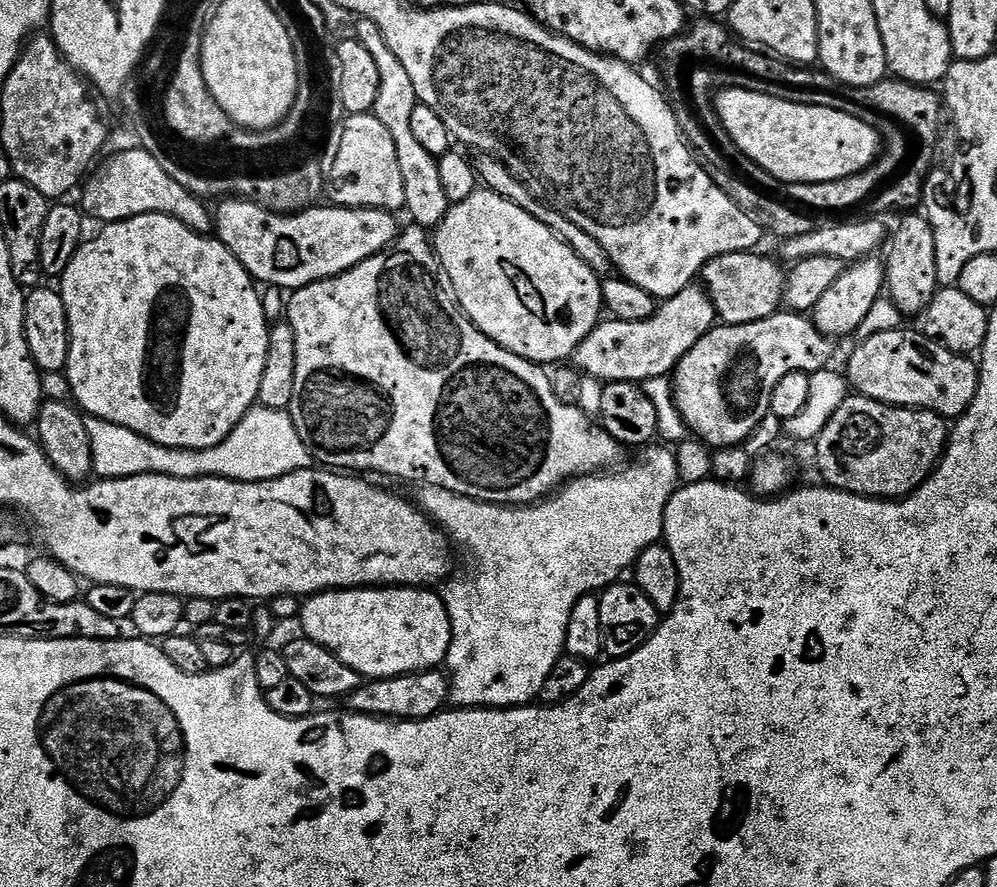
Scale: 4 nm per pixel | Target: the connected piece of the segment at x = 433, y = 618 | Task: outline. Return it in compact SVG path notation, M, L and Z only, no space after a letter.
M369 586L318 592L303 601L298 624L304 627L303 635L307 639L329 648L334 655L342 658L342 662L346 662L346 666L350 666L350 670L358 670L358 674L368 680L385 680L440 668L447 661L452 645L450 614L444 605L444 597L439 591L427 587Z

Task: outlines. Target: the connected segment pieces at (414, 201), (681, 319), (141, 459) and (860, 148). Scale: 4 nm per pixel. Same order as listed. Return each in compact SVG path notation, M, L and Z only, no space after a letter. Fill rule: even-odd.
M363 18L357 19L355 39L359 40L366 50L370 50L375 64L378 65L378 102L374 114L386 130L390 130L390 138L394 138L394 150L398 154L398 170L402 170L402 182L406 190L404 208L412 215L411 223L425 230L434 230L446 218L450 207L446 198L446 190L442 190L442 178L438 175L437 157L426 154L426 149L414 139L410 126L410 117L414 114L414 106L418 102L414 82L410 82L410 74L406 74L402 62L394 58L394 50L386 46L386 38L382 38L382 30L374 26L374 22Z
M689 286L674 294L674 298L663 301L646 322L608 318L597 324L596 329L576 347L574 363L584 371L585 377L610 384L634 384L668 376L675 373L681 358L698 346L700 339L717 324L716 307L707 291L700 286Z
M259 406L249 410L242 418L242 422L238 422L238 426L234 426L232 433L222 443L202 450L167 448L161 444L155 444L152 440L147 440L142 434L134 434L134 430L126 430L126 426L111 424L105 420L99 420L96 416L87 417L86 434L90 434L92 471L97 477L105 480L121 480L127 476L169 476L179 480L220 476L224 480L258 482L259 480L273 480L279 476L297 472L313 463L311 452L302 442L302 438L298 438L298 430L294 426L291 415L287 411L279 412Z
M724 86L715 93L714 111L717 121L726 130L726 134L730 134L741 154L762 166L762 170L766 170L773 181L781 180L781 185L784 186L821 184L850 178L859 172L869 171L882 151L880 136L871 128L873 125L869 121L860 120L842 110L830 110L826 106L796 104L793 100L767 96L764 92Z

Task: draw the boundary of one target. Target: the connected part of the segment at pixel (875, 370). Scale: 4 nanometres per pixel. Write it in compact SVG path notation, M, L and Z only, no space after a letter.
M908 326L874 334L856 344L848 360L846 379L853 393L877 400L883 404L895 404L898 408L924 408L945 418L958 418L974 402L978 390L980 369L975 359L959 352L951 352L946 346L924 336L923 331L911 332Z

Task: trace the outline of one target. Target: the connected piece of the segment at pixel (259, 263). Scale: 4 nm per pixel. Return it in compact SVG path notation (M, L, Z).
M224 198L217 204L220 205L214 208L215 239L223 242L232 251L234 258L238 258L238 262L244 264L245 270L252 275L253 280L261 285L273 284L276 288L288 288L287 290L305 288L315 280L341 276L346 270L366 262L366 258L391 249L402 231L402 224L395 220L397 217L384 208L317 206L307 208L296 216L276 216L249 200Z

